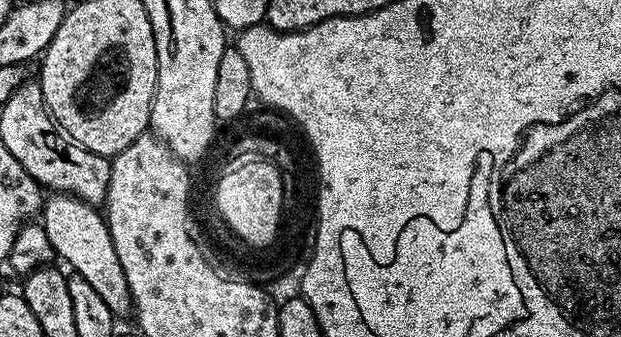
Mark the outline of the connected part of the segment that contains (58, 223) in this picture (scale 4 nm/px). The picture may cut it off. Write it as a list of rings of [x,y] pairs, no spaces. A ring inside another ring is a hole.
[[[52,194],[44,201],[42,223],[46,230],[46,238],[50,238],[50,246],[57,257],[61,256],[72,267],[75,275],[86,278],[106,306],[110,306],[113,314],[120,308],[132,308],[132,296],[129,294],[126,274],[122,274],[122,264],[118,262],[118,254],[114,250],[114,242],[110,238],[108,221],[103,215],[96,213],[93,205],[76,194]]]

